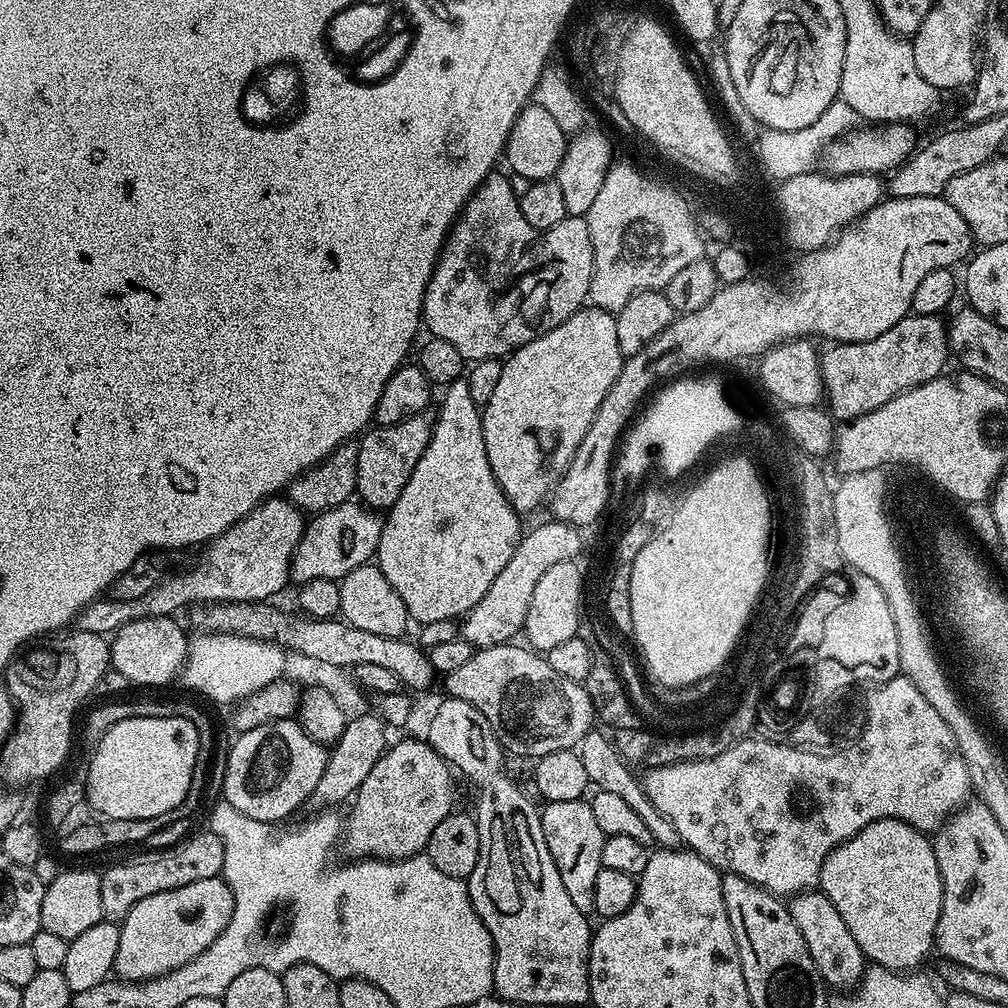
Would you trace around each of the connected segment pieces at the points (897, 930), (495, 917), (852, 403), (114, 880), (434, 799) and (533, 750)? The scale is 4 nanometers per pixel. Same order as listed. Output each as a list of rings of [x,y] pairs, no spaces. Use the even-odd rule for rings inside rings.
[[[880,818],[866,825],[841,844],[836,845],[823,862],[819,872],[818,886],[823,894],[825,894],[834,904],[839,914],[841,914],[842,920],[844,920],[846,926],[848,926],[848,930],[852,932],[854,943],[859,942],[859,940],[866,942],[866,949],[863,951],[864,954],[868,950],[924,950],[928,954],[933,951],[935,945],[934,932],[937,928],[943,902],[942,880],[936,862],[934,845],[931,842],[931,839],[925,833],[920,832],[908,823],[904,823],[900,819]]]
[[[554,858],[548,860],[548,876],[482,876],[482,862],[477,862],[473,872],[466,879],[468,886],[468,897],[474,906],[481,922],[486,926],[486,930],[492,939],[492,945],[496,951],[496,961],[494,962],[494,978],[492,987],[495,995],[502,1000],[509,1000],[518,1006],[524,1004],[588,1004],[589,1003],[589,981],[588,981],[588,957],[591,954],[592,937],[594,933],[593,925],[588,925],[589,917],[574,906],[573,899],[566,892],[562,884],[562,875],[558,872]]]
[[[909,314],[903,316],[886,334],[878,334],[878,338],[870,338],[853,344],[833,343],[825,352],[819,353],[820,376],[826,391],[826,404],[831,415],[837,421],[847,422],[855,416],[870,414],[870,410],[878,410],[890,398],[894,398],[903,392],[909,392],[920,384],[925,384],[936,379],[945,371],[944,363],[950,360],[950,349],[948,346],[948,330],[945,321],[940,321],[939,315],[917,316]]]
[[[210,830],[197,832],[200,833],[170,850],[154,854],[146,852],[134,860],[120,862],[106,872],[103,871],[100,877],[103,917],[115,922],[121,921],[142,898],[223,873],[224,855],[221,839]]]
[[[427,739],[400,740],[374,762],[373,769],[354,793],[356,801],[350,804],[346,814],[392,812],[392,860],[419,856],[438,824],[453,815],[451,775],[448,761],[428,745]]]
[[[495,644],[475,651],[466,664],[445,675],[446,694],[477,705],[509,755],[539,758],[575,749],[596,722],[591,693],[579,681],[558,674],[547,657],[525,645],[514,645]]]

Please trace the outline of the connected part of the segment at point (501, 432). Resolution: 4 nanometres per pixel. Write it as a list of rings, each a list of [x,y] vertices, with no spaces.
[[[585,306],[566,318],[562,326],[554,326],[554,330],[535,336],[503,361],[494,395],[482,406],[482,437],[494,478],[515,509],[536,508],[549,499],[582,438],[586,438],[586,430],[590,430],[590,422],[594,422],[594,414],[598,414],[606,390],[614,386],[614,378],[618,378],[625,359],[618,346],[615,315],[601,308]]]

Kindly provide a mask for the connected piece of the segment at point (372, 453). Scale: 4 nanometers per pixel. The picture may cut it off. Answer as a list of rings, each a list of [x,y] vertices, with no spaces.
[[[414,415],[396,425],[372,426],[359,437],[357,447],[357,478],[355,495],[368,508],[373,510],[384,510],[384,486],[405,486],[409,476],[413,472],[418,460],[420,460],[424,450],[432,438],[433,423],[427,415]]]

